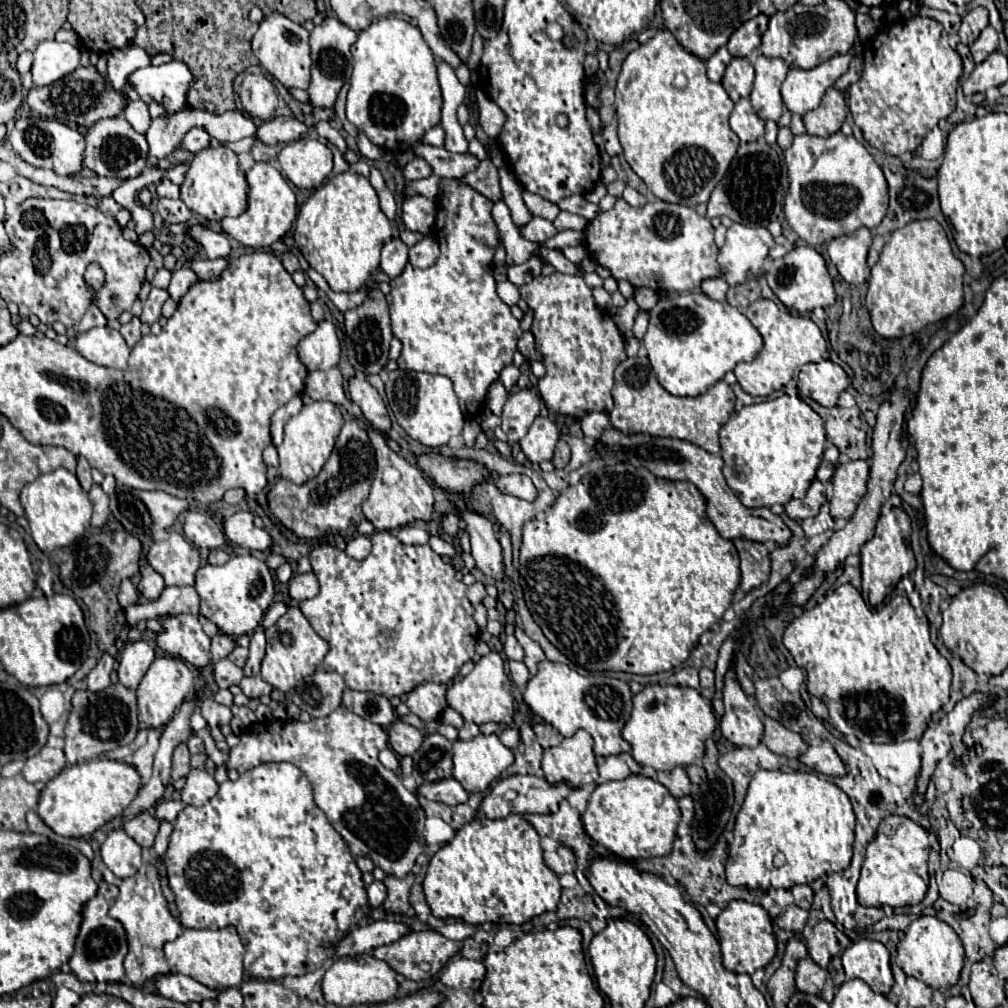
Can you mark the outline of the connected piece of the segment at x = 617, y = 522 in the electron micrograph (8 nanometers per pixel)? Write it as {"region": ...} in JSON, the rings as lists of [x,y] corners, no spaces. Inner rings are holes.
{"region":[[[630,463],[602,465],[598,471],[584,475],[576,485],[570,485],[568,491],[554,501],[542,521],[532,519],[524,525],[524,537],[520,547],[520,575],[528,585],[524,599],[534,621],[540,625],[546,639],[562,655],[566,655],[576,667],[588,673],[626,671],[636,675],[652,675],[682,665],[688,659],[692,647],[698,643],[698,637],[708,631],[716,621],[720,621],[724,611],[730,607],[732,595],[740,583],[739,564],[739,556],[733,542],[718,537],[718,531],[706,517],[704,497],[692,483],[658,479],[648,469],[632,467]]]}

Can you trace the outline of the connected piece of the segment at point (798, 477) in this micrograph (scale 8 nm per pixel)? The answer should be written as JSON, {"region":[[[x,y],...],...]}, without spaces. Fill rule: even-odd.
{"region":[[[782,395],[756,405],[742,407],[720,429],[720,447],[724,459],[724,477],[728,487],[736,493],[746,507],[772,507],[776,503],[786,505],[790,499],[802,499],[816,479],[816,469],[826,449],[826,433],[820,415],[806,405],[800,397]]]}

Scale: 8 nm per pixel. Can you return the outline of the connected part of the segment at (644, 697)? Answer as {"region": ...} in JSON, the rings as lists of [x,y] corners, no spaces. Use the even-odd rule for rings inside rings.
{"region":[[[646,685],[634,695],[630,721],[622,729],[622,737],[632,745],[632,757],[640,765],[650,765],[656,771],[670,771],[680,765],[700,763],[704,743],[716,731],[712,705],[692,687],[678,685]]]}

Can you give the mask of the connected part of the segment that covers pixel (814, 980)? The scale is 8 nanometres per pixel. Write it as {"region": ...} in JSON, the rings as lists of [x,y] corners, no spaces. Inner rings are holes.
{"region":[[[808,957],[798,963],[796,987],[802,993],[810,993],[810,995],[822,997],[826,1003],[830,1003],[834,999],[834,987],[832,987],[832,979],[830,979],[828,971],[818,967]]]}

